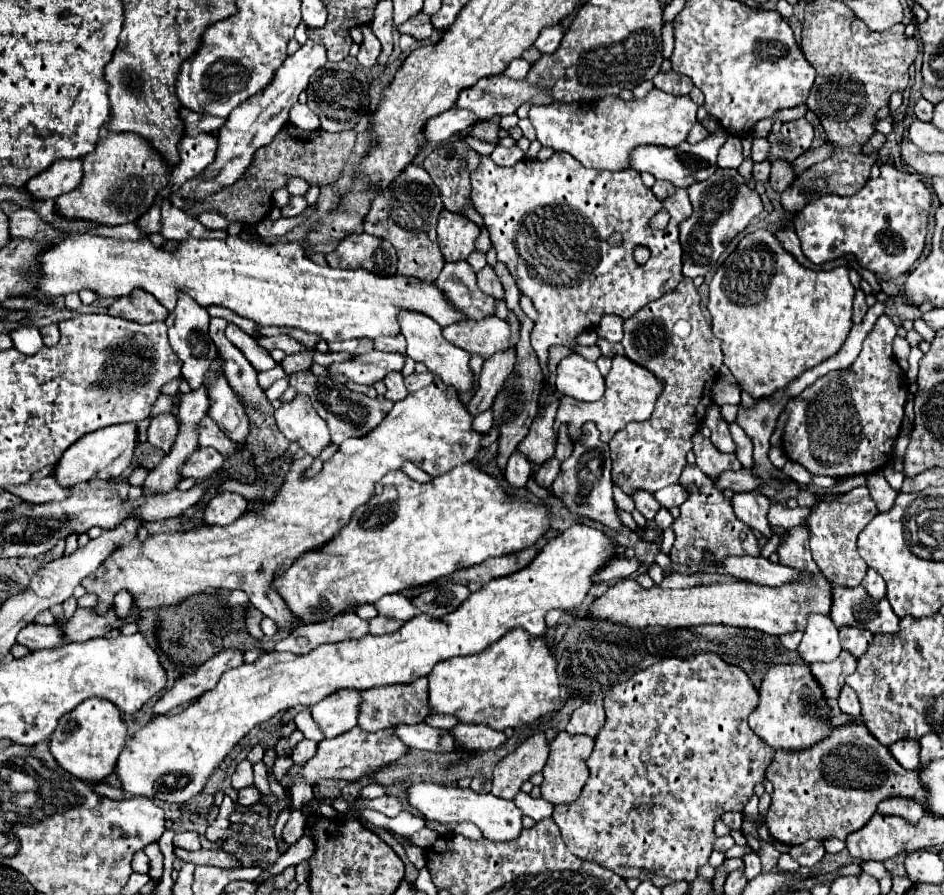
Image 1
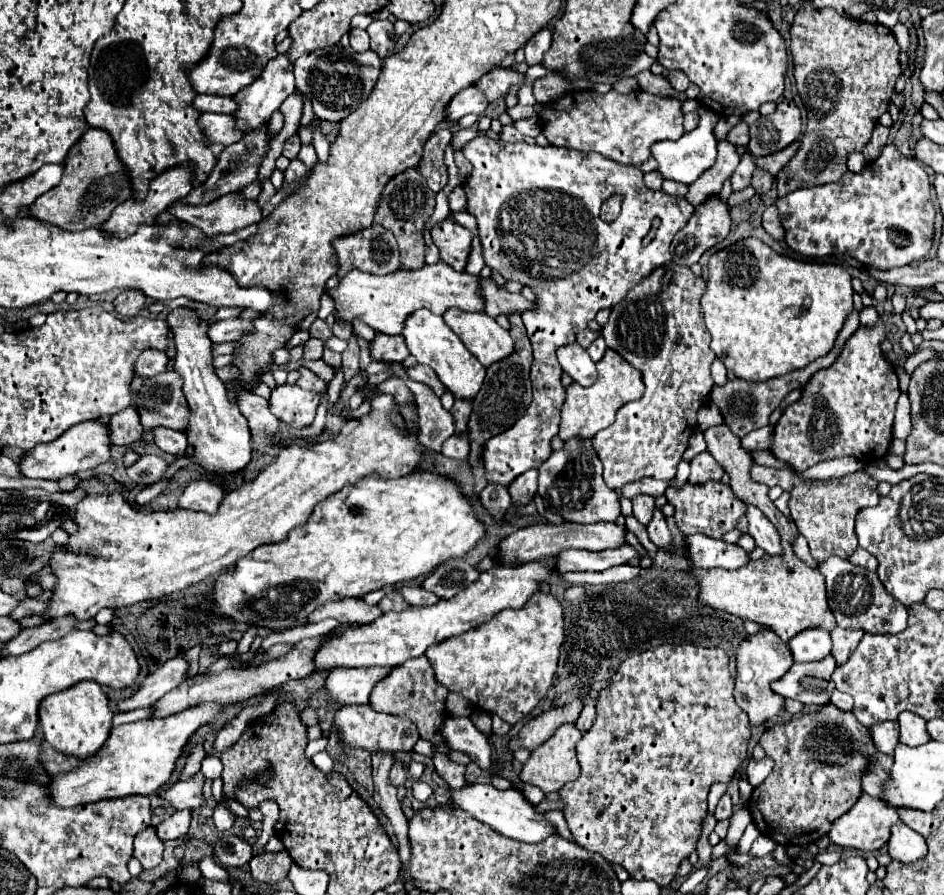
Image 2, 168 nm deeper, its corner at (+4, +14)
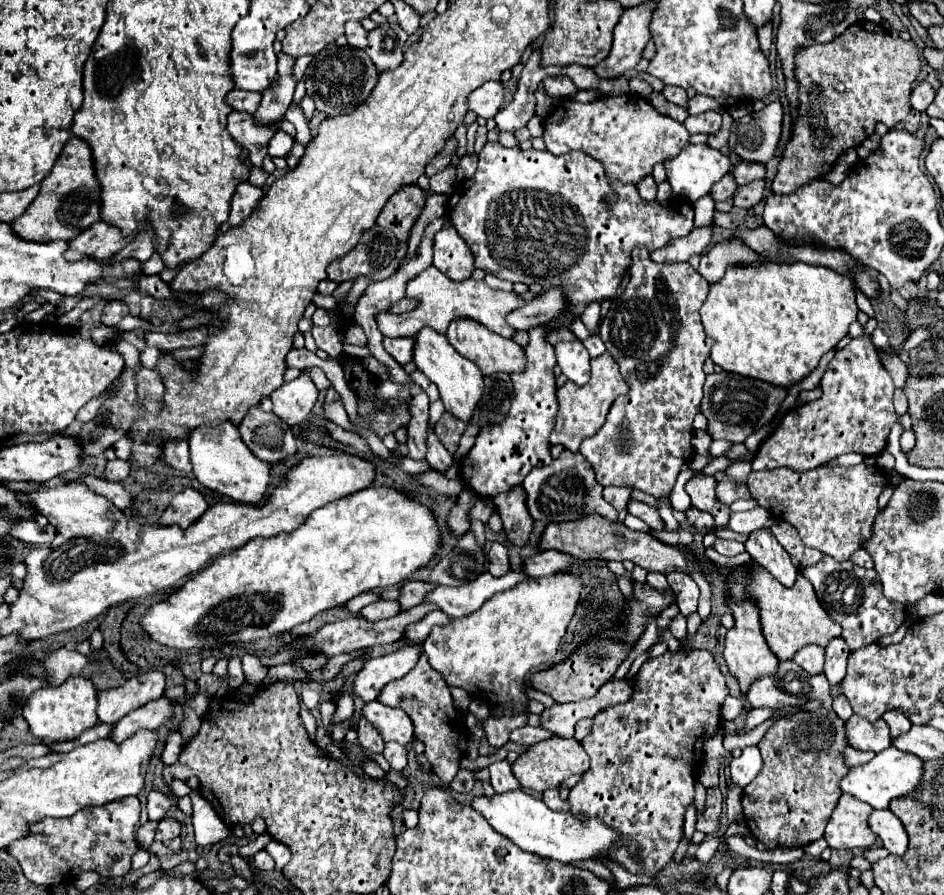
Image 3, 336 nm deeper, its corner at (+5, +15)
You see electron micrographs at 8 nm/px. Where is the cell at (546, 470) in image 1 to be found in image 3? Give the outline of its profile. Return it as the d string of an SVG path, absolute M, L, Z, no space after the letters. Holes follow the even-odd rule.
M521 486L513 488L513 492L505 492L493 498L497 506L497 514L503 520L503 530L507 540L513 546L525 546L529 542L529 534L533 530L533 518L525 508L525 498Z

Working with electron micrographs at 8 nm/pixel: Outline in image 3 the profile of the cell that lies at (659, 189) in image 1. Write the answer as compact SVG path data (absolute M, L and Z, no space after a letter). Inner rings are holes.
M645 176L645 178L637 184L637 192L639 192L639 196L641 196L643 200L647 200L647 202L655 200L655 194L657 194L657 184L655 184L653 176Z

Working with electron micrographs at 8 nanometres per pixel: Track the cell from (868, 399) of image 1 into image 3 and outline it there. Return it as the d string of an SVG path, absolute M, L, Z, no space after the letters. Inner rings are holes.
M869 336L853 338L833 356L821 378L821 390L823 396L819 400L793 408L779 428L759 446L751 460L753 470L785 466L803 472L823 466L841 454L857 452L863 456L877 456L885 450L887 434L895 422L895 384L881 364Z

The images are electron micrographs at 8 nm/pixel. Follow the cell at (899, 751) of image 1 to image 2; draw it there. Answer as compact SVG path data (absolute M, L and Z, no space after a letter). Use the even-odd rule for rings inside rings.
M884 721L882 725L870 727L874 743L876 743L876 749L880 753L886 753L886 755L894 757L896 745L900 743L900 731L898 731L898 727L900 727L898 721Z

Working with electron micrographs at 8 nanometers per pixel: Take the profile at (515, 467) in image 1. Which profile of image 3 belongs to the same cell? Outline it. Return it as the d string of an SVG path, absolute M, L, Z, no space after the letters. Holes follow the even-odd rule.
M491 544L487 558L489 558L489 568L487 568L487 572L489 572L491 576L499 578L499 576L503 576L503 574L507 574L507 572L511 570L509 558L507 558L507 548L505 548L503 544Z

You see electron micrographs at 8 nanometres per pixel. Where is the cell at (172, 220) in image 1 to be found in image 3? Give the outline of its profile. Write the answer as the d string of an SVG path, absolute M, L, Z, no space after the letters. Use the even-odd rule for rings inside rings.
M241 182L231 198L231 212L229 212L229 222L227 226L235 226L239 222L243 222L245 218L249 218L249 214L253 212L253 208L259 204L263 196L263 190L249 184L249 182Z

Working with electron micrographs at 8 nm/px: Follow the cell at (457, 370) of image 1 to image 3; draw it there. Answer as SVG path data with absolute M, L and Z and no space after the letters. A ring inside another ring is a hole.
M425 328L417 334L417 348L413 354L413 362L439 388L439 396L445 406L445 412L451 412L455 418L469 424L469 420L473 418L473 408L477 406L485 390L481 370L463 356L457 356L455 348L447 342L447 336L441 336L439 332L431 332L431 328Z

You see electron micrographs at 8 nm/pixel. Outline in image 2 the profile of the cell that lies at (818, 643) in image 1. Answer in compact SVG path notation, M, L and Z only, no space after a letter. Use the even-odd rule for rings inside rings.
M810 627L794 635L788 641L788 647L794 653L794 661L818 661L820 657L826 657L830 653L832 639L826 629Z

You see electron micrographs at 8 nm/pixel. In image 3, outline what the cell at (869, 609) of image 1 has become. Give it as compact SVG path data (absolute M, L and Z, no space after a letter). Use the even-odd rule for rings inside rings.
M823 556L821 562L803 568L801 574L813 584L817 600L825 612L843 626L841 636L851 652L877 642L883 634L893 634L905 622L905 608L885 598L875 570L865 570L851 560L837 562L831 556Z

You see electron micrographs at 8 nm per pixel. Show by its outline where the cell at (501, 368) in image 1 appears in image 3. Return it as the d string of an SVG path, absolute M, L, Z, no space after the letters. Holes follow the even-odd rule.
M447 412L439 418L439 422L435 424L435 434L439 438L439 442L451 452L455 454L457 446L459 446L459 438L465 432L465 424L461 424L461 420L453 420L453 416L449 416Z

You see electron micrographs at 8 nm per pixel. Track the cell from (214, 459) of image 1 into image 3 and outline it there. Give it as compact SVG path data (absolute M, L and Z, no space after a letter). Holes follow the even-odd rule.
M111 460L105 466L103 478L109 480L109 482L121 482L123 478L129 476L129 470L131 470L131 466L125 460Z

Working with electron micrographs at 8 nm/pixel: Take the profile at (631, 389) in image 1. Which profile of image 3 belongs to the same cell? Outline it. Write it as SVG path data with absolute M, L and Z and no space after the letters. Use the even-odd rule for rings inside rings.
M605 352L599 358L591 360L591 380L585 386L575 386L573 382L565 382L561 388L557 388L557 418L555 418L555 426L553 432L549 436L549 444L561 444L565 450L569 452L577 452L579 444L593 436L601 424L605 422L605 416L613 404L613 400L621 394L627 392L627 384L623 380L623 376L619 374L617 362L613 360L613 356L609 352Z

